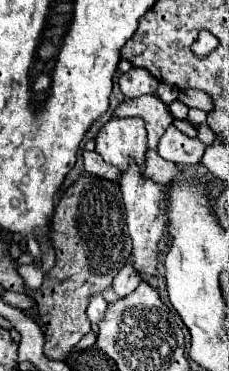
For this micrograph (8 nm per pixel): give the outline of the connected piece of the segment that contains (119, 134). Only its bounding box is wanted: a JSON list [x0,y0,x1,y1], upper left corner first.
[95,117,147,171]

